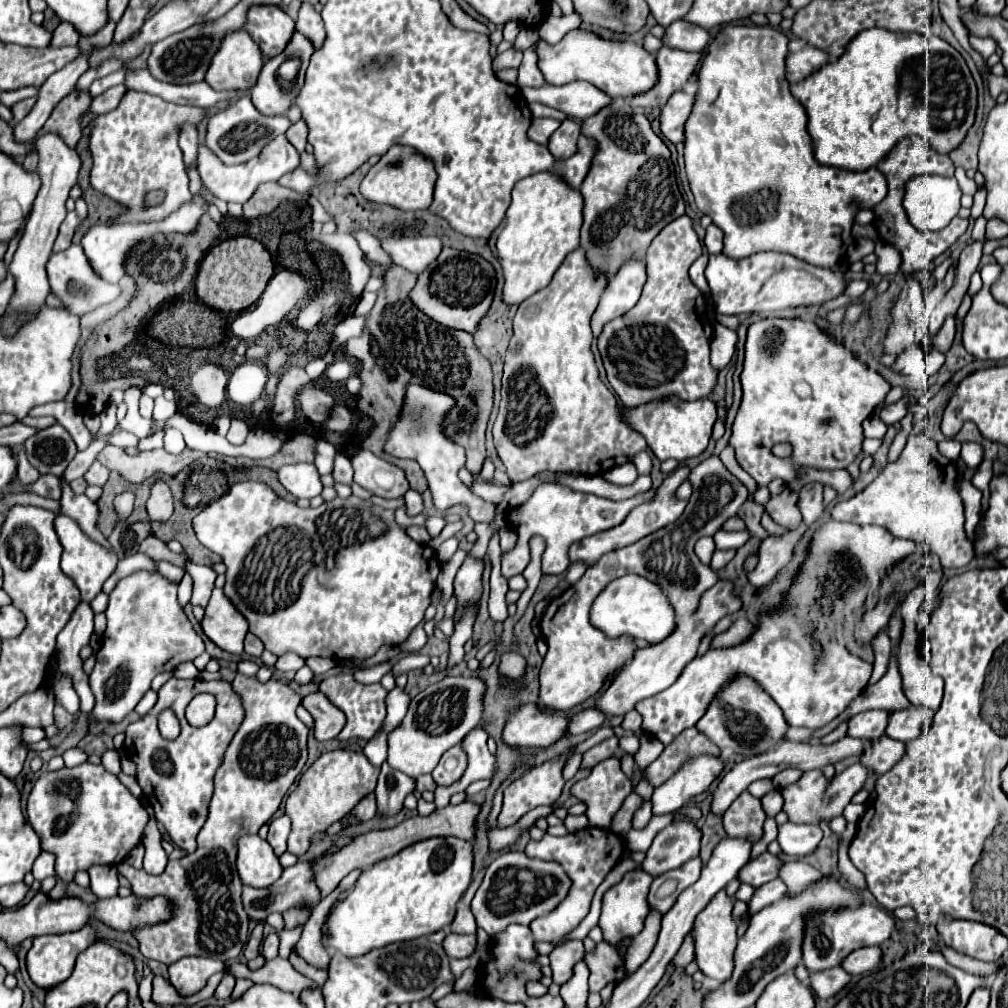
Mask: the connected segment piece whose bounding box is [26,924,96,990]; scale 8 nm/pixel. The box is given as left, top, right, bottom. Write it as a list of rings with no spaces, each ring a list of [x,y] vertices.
[[[86,924],[82,930],[78,932],[70,932],[70,934],[58,934],[58,936],[38,936],[34,938],[34,944],[26,956],[26,966],[28,966],[28,974],[32,978],[32,982],[42,988],[42,990],[50,990],[58,984],[62,984],[64,980],[70,978],[74,962],[78,958],[78,954],[82,950],[86,950],[92,942],[96,942],[96,934],[90,928],[90,924]]]

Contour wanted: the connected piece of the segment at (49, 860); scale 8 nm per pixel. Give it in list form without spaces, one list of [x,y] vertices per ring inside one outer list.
[[[42,852],[42,854],[36,858],[36,862],[34,862],[32,874],[34,874],[34,876],[56,876],[56,872],[54,872],[54,854]]]

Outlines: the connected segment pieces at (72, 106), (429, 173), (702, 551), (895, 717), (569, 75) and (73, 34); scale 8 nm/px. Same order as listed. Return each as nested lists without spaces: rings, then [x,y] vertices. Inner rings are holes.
[[[74,90],[54,108],[54,112],[46,120],[46,124],[42,126],[38,136],[52,132],[52,134],[58,134],[70,148],[74,148],[76,142],[80,140],[80,132],[82,132],[80,116],[88,110],[88,104],[90,104],[90,94],[88,92],[78,94]]]
[[[396,144],[364,176],[360,192],[364,198],[378,204],[390,204],[400,210],[422,210],[428,208],[432,202],[434,182],[436,182],[436,172],[432,160],[410,146]]]
[[[700,538],[698,542],[696,542],[696,554],[698,554],[698,558],[704,562],[704,564],[710,564],[710,558],[712,558],[712,554],[714,554],[714,540],[712,538]]]
[[[908,708],[900,712],[892,712],[888,718],[886,734],[894,740],[908,742],[922,734],[922,726],[930,724],[934,712],[928,708]]]
[[[574,28],[570,30],[562,42],[546,44],[544,40],[536,46],[538,68],[546,80],[546,84],[568,84],[572,80],[586,80],[606,92],[610,98],[630,98],[634,94],[646,92],[656,84],[658,68],[654,54],[646,52],[640,44],[632,40],[606,40],[596,32]]]
[[[62,22],[62,24],[54,30],[52,46],[76,46],[78,38],[80,38],[78,30],[76,30],[70,22]]]

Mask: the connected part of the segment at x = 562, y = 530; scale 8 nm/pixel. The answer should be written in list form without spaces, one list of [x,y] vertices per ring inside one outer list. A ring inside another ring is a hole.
[[[552,482],[538,484],[538,488],[532,492],[532,496],[524,504],[520,504],[518,508],[510,508],[506,512],[506,520],[510,528],[518,534],[518,542],[512,550],[502,554],[502,576],[510,578],[514,574],[522,574],[522,570],[530,562],[532,536],[542,536],[546,542],[546,550],[542,554],[542,572],[550,575],[563,574],[570,564],[568,549],[570,544],[574,544],[574,540],[582,540],[590,534],[618,526],[634,506],[650,500],[652,496],[654,496],[654,490],[648,490],[646,494],[624,500],[624,502],[612,502],[594,494],[574,492],[572,488],[566,488],[562,484],[552,484]]]

